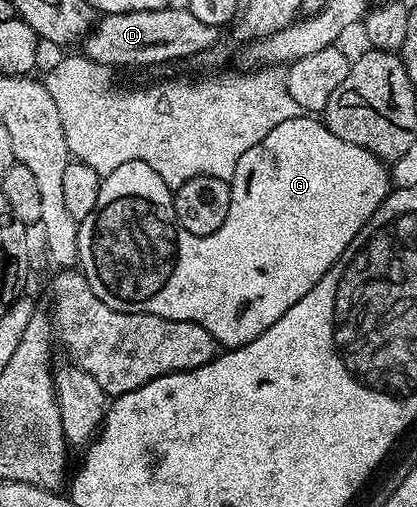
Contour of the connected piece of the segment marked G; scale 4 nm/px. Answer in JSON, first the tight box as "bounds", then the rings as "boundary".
{"bounds":[78,117,393,348],"boundary":[[[315,117],[281,121],[281,125],[277,125],[277,129],[269,133],[269,137],[253,145],[253,149],[249,149],[249,153],[245,153],[245,157],[237,161],[237,169],[229,182],[231,200],[229,201],[229,213],[225,217],[225,225],[221,225],[221,229],[217,229],[217,233],[212,235],[194,235],[175,222],[169,188],[165,185],[165,181],[161,181],[156,171],[149,169],[149,165],[145,165],[145,161],[125,161],[125,165],[117,165],[113,173],[102,176],[97,193],[97,205],[93,205],[93,213],[89,213],[89,217],[78,220],[78,266],[89,281],[89,289],[93,289],[93,293],[97,293],[97,297],[101,297],[101,301],[105,301],[109,309],[117,309],[121,313],[156,315],[178,323],[196,323],[214,337],[220,348],[244,347],[246,343],[253,341],[261,333],[265,333],[265,329],[269,329],[273,321],[285,317],[285,313],[289,313],[289,309],[293,309],[293,305],[297,305],[297,301],[301,301],[301,297],[305,297],[305,293],[309,293],[309,289],[313,289],[313,285],[317,285],[317,281],[321,281],[321,277],[329,273],[329,269],[341,257],[341,253],[345,253],[353,237],[357,237],[357,233],[367,224],[369,217],[373,217],[373,213],[377,213],[379,206],[386,201],[393,187],[386,162],[359,145],[334,136],[325,123]]]}

